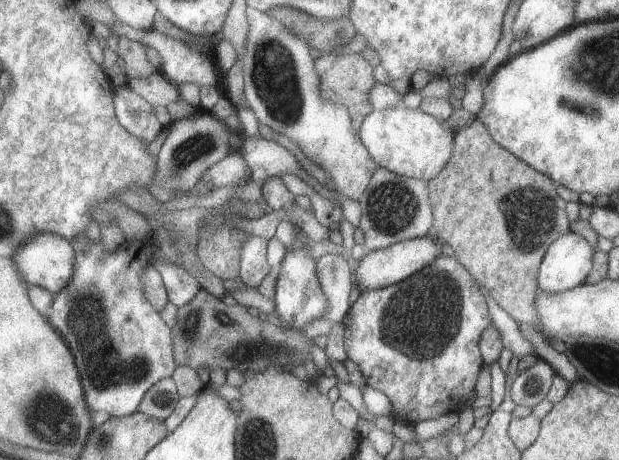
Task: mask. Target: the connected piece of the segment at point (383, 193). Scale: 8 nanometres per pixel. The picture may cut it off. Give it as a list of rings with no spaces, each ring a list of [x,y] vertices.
[[[379,167],[361,202],[364,210],[361,227],[366,232],[367,251],[377,251],[402,241],[422,238],[433,231],[434,214],[429,186],[425,180],[400,176],[388,168]]]

